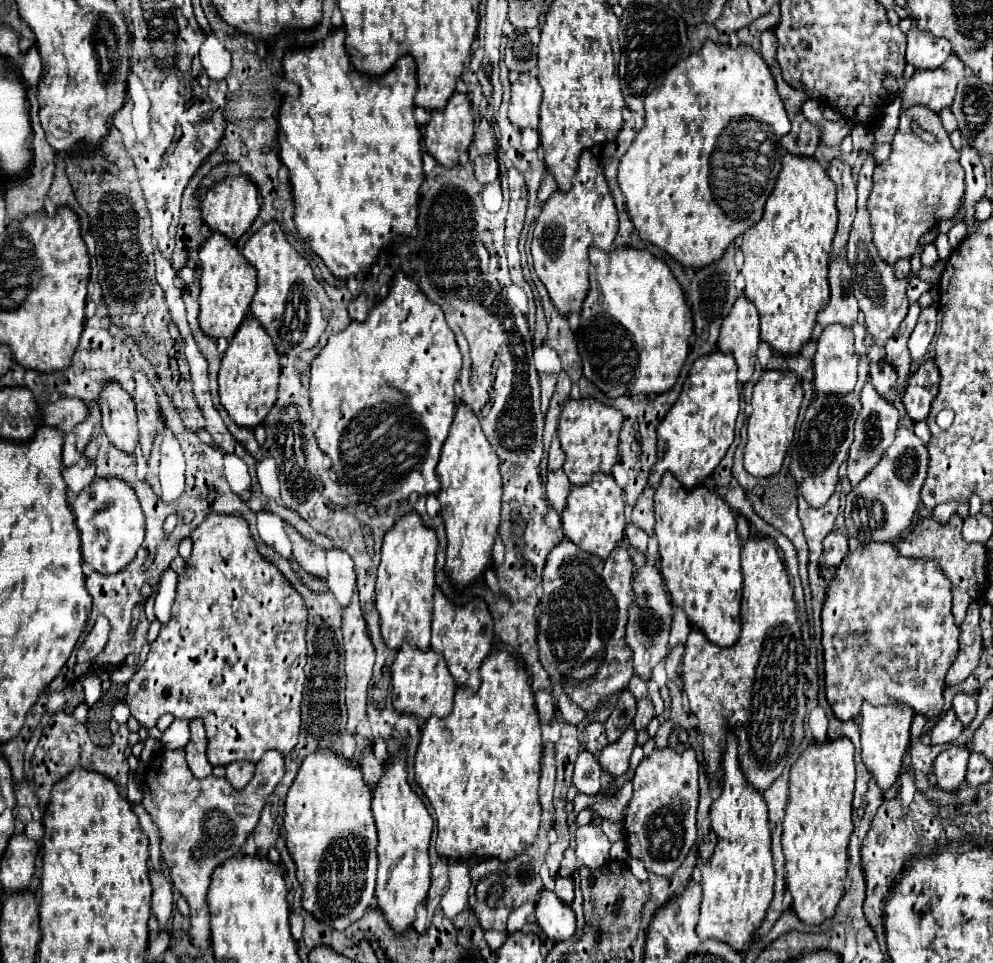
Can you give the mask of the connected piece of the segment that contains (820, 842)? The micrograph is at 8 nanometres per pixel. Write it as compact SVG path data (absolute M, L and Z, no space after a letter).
M846 738L812 744L792 764L790 798L782 820L782 852L786 858L786 888L792 894L792 908L804 924L818 926L826 918L832 918L844 896L854 780L854 746Z

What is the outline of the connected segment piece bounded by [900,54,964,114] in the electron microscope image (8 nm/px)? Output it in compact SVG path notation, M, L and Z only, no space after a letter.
M952 54L940 68L934 70L916 70L914 76L902 84L900 98L902 110L922 104L932 112L952 106L956 84L964 78L964 62Z

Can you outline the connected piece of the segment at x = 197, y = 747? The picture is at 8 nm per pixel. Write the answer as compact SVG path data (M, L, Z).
M202 720L190 722L190 742L184 750L188 766L196 778L206 778L212 774L212 764L206 758L206 732Z

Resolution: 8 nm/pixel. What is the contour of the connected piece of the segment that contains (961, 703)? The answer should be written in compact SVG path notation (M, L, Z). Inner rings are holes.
M958 692L954 696L954 702L952 702L954 710L958 712L958 718L962 720L964 726L968 726L976 714L976 696L974 694L966 694L966 692Z

